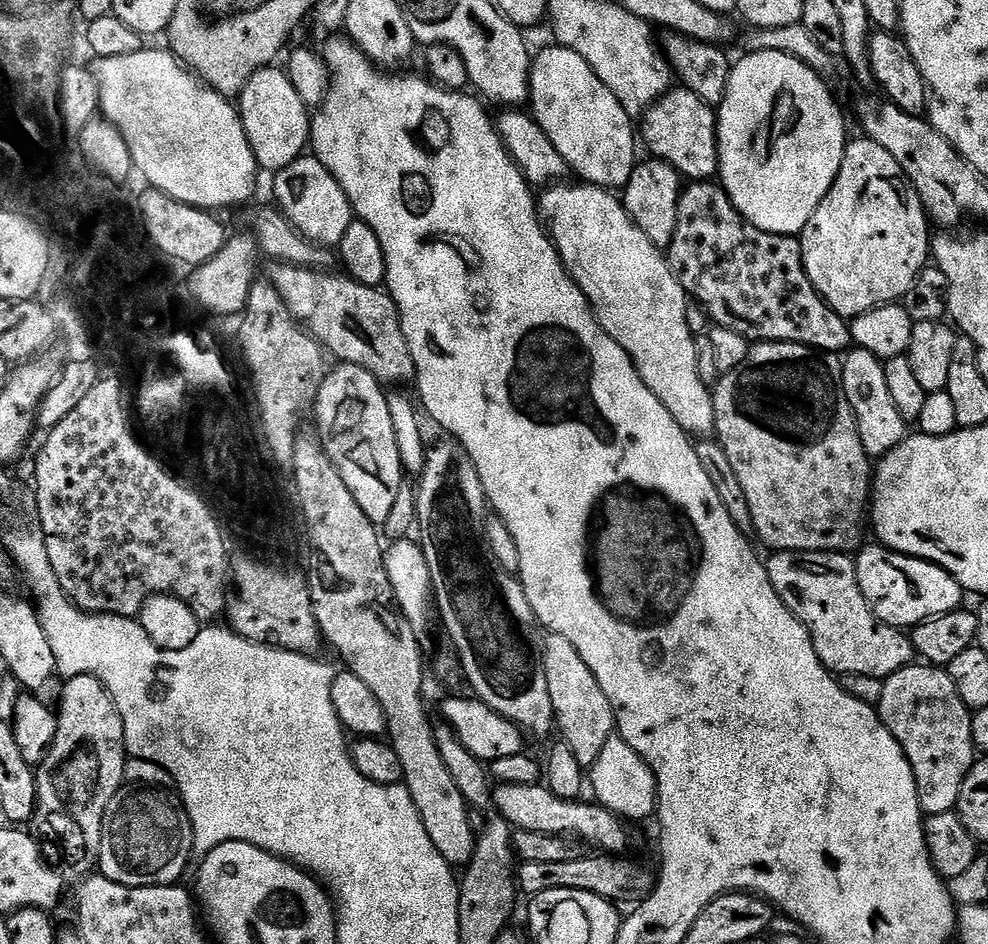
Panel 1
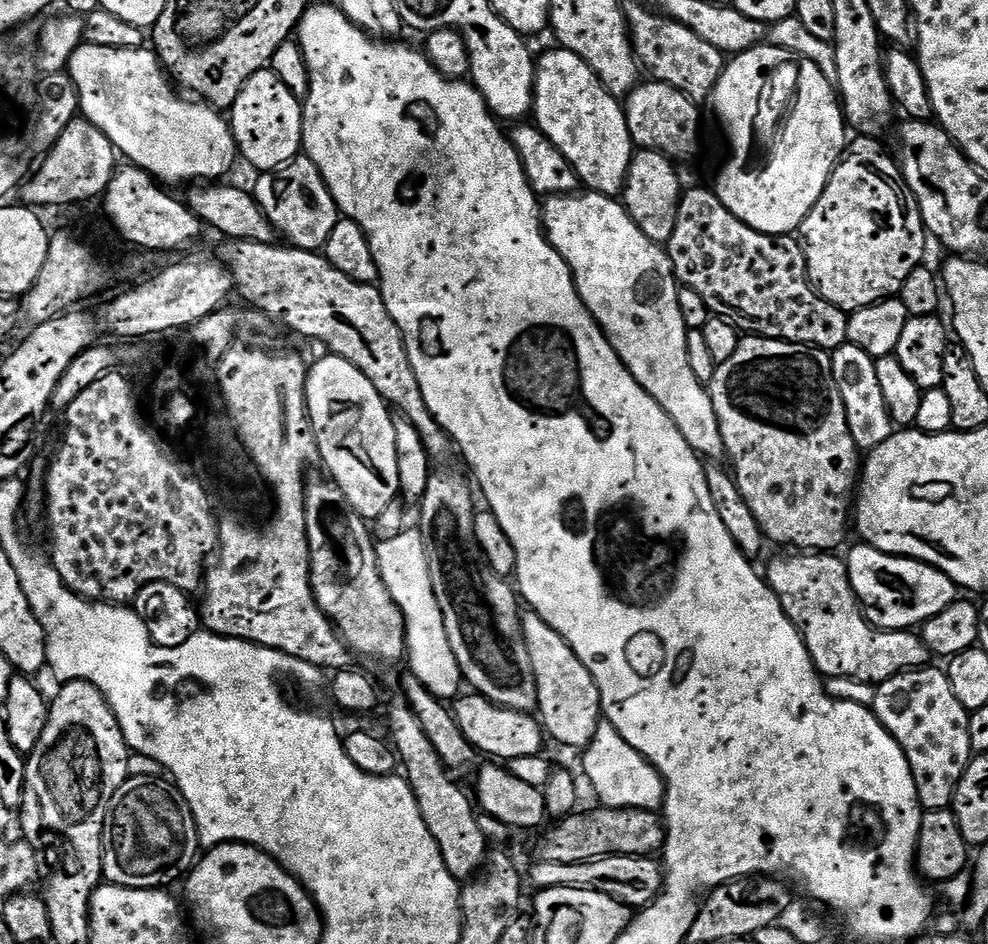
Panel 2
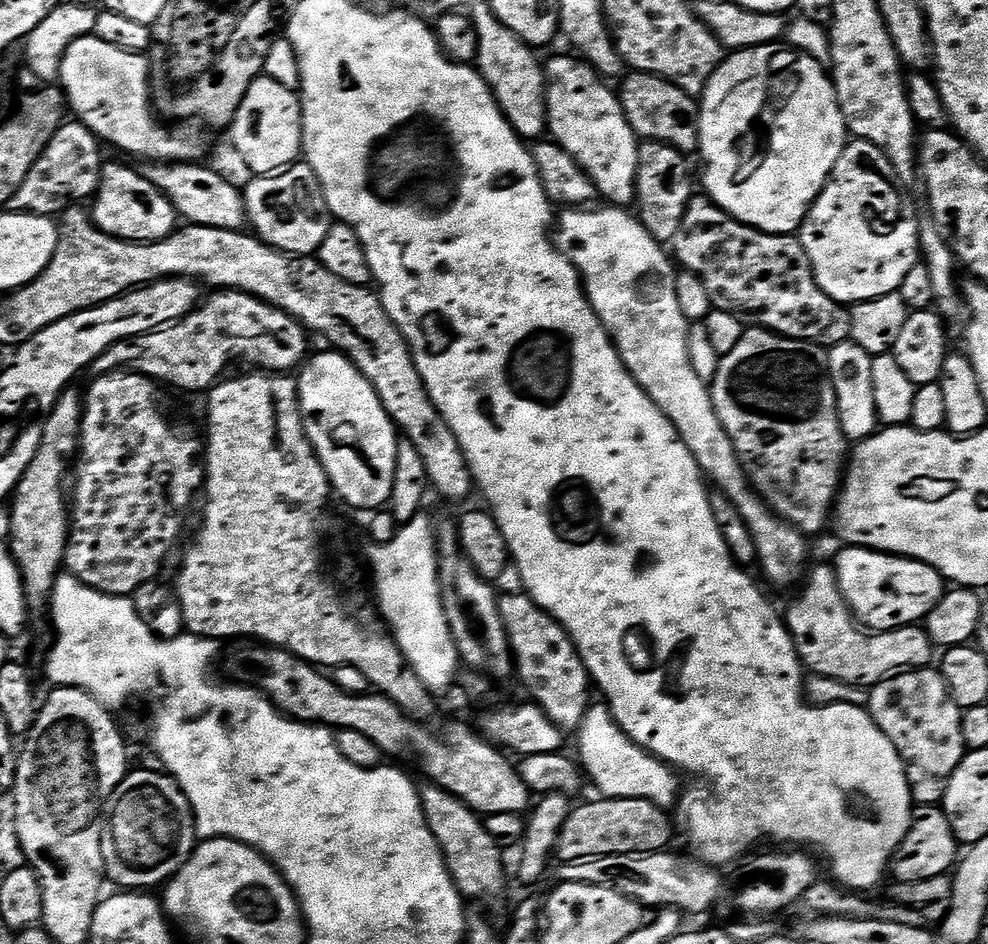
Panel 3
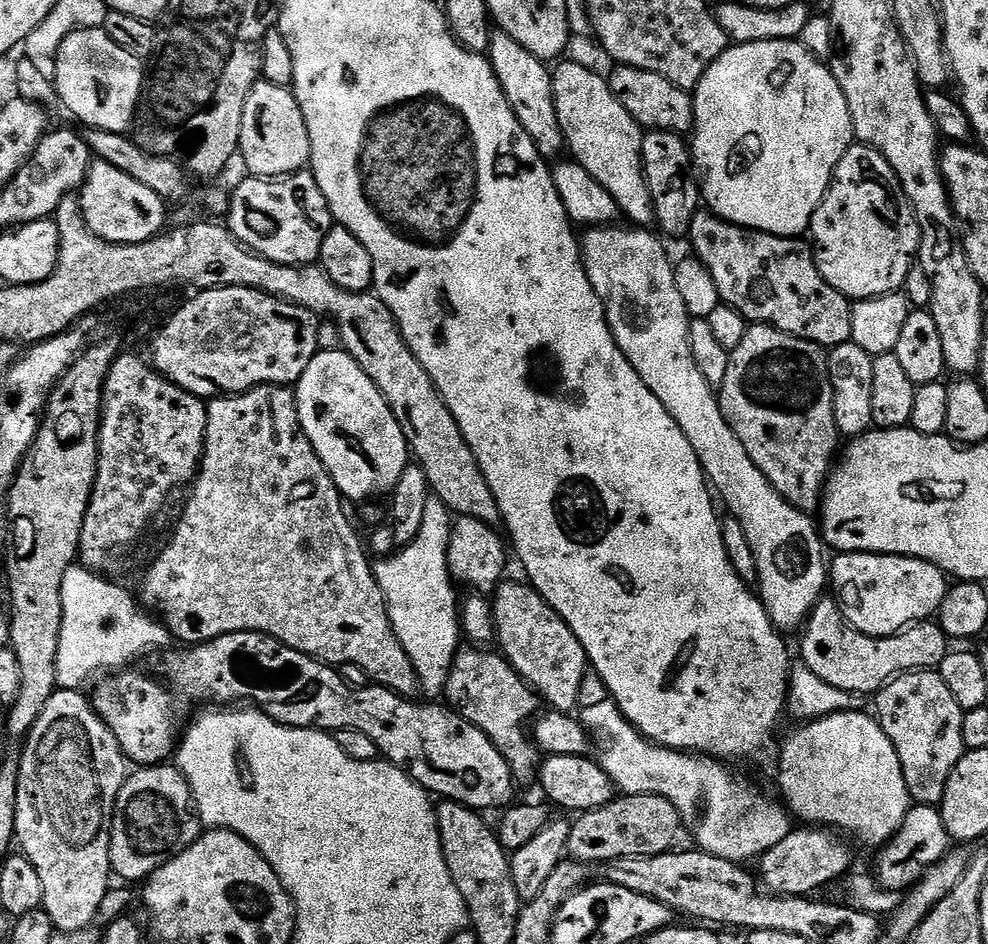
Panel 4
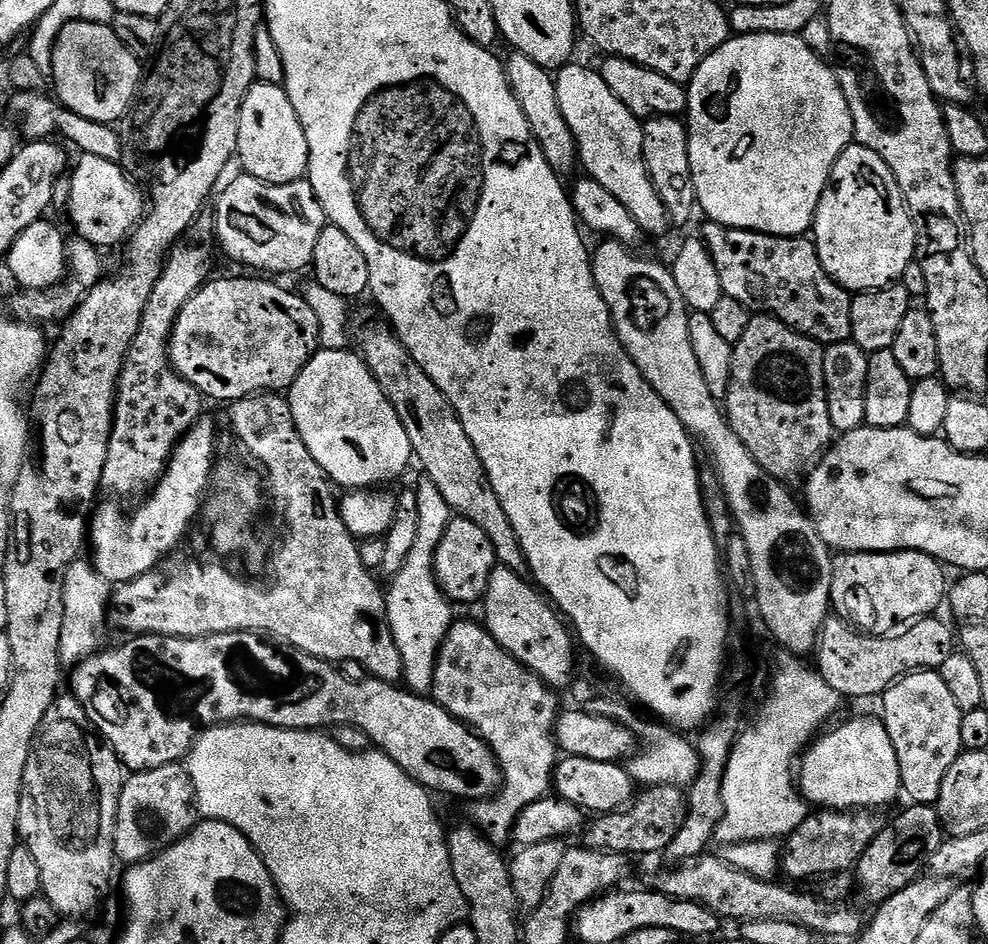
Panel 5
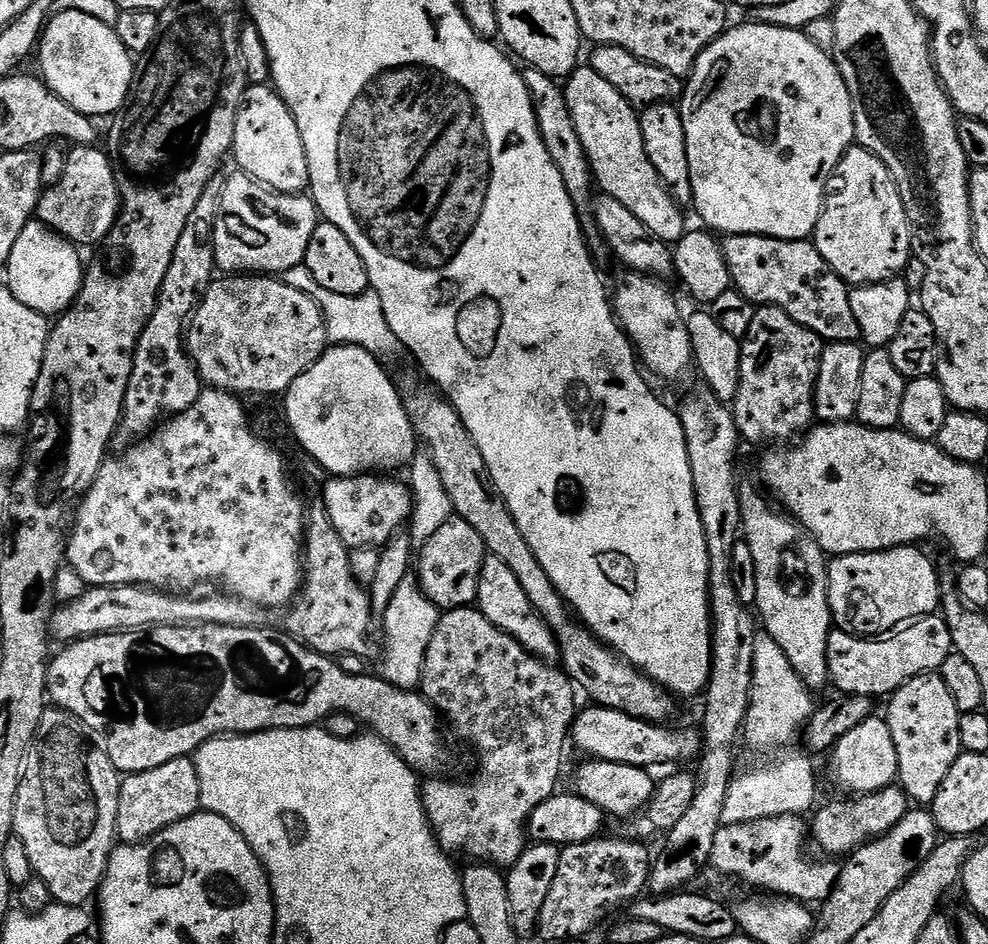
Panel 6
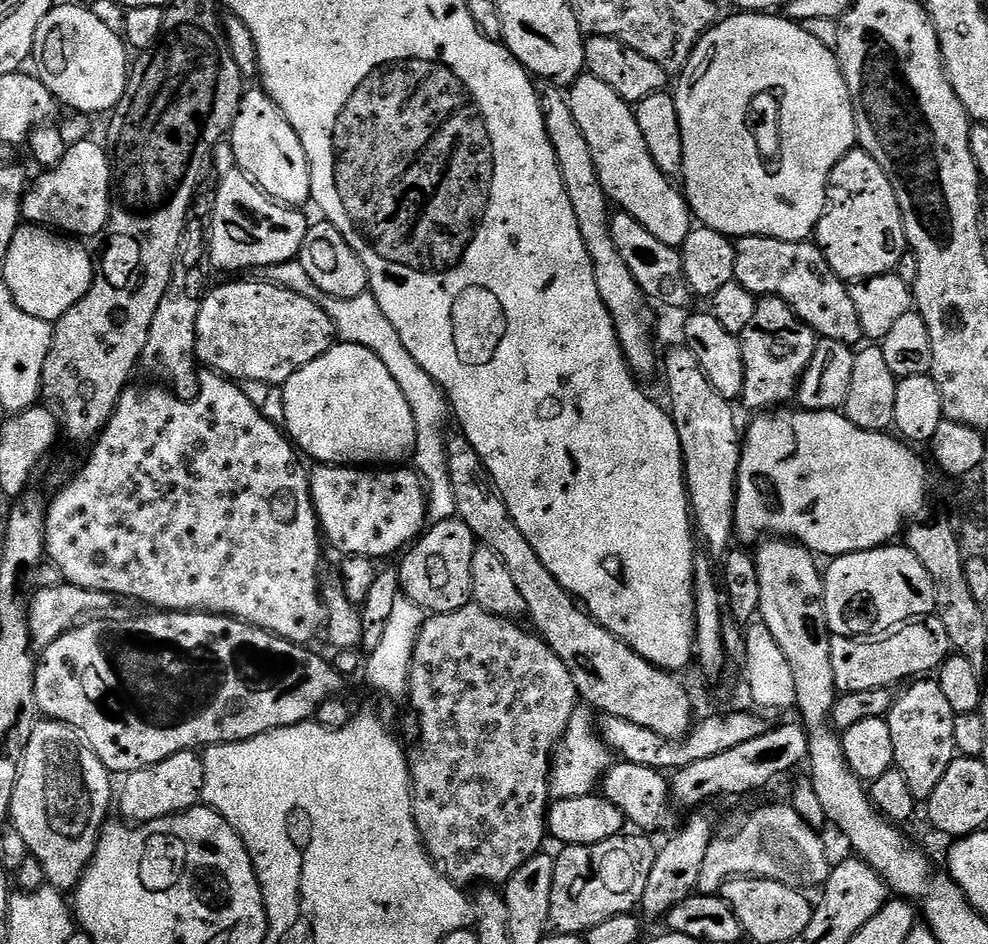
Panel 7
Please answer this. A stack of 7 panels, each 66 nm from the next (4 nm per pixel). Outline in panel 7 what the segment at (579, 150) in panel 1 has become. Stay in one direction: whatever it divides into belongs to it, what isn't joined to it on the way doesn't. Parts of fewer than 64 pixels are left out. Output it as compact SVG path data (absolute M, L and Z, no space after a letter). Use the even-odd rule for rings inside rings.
M581 74L576 79L567 97L570 110L574 110L578 130L586 134L586 143L590 145L590 154L594 154L594 166L598 170L602 190L606 190L609 201L619 211L642 222L642 226L646 226L658 242L666 242L666 246L679 249L693 230L694 213L683 191L672 185L675 183L658 168L650 150L646 150L646 138L642 138L642 130L638 130L633 105L610 90L606 82L587 74Z

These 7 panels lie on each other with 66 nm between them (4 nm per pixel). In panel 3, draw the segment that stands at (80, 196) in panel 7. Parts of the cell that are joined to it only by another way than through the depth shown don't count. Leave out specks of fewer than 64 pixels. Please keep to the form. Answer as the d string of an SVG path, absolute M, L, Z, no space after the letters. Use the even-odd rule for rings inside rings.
M105 163L100 175L100 186L94 195L95 202L96 205L90 208L90 215L96 227L109 238L133 242L165 240L178 227L174 206L135 167Z

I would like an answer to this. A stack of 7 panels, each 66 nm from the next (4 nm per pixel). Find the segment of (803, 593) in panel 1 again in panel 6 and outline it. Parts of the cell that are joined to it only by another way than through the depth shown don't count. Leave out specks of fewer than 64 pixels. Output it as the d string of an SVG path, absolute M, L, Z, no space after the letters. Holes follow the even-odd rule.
M940 614L922 616L883 638L851 636L849 632L833 630L826 646L828 678L834 688L836 684L837 693L888 698L914 678L939 673L942 662L953 654L950 626L946 626Z

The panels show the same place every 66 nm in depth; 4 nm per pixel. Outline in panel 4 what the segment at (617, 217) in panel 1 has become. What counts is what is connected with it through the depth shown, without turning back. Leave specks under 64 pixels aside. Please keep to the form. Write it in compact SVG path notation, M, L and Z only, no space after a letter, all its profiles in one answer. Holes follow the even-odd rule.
M605 226L585 231L582 236L582 255L584 268L588 272L594 290L604 301L604 313L608 316L608 325L616 339L616 345L622 354L634 366L638 378L646 382L646 386L666 406L670 418L678 422L682 434L686 434L686 442L694 450L700 468L715 495L724 499L729 508L731 519L737 520L746 530L746 542L750 542L752 551L751 563L756 564L756 580L760 583L758 595L768 611L772 624L781 633L789 634L803 629L812 608L825 595L824 587L830 584L830 560L824 557L826 545L822 539L821 529L812 521L813 517L807 512L798 510L754 466L750 454L746 454L746 446L738 442L738 434L726 422L720 409L717 393L702 378L702 370L692 357L690 350L690 334L688 326L690 317L682 302L682 294L678 294L678 282L673 261L668 261L664 248L648 233L648 230L637 230L635 227L620 228L621 226Z

